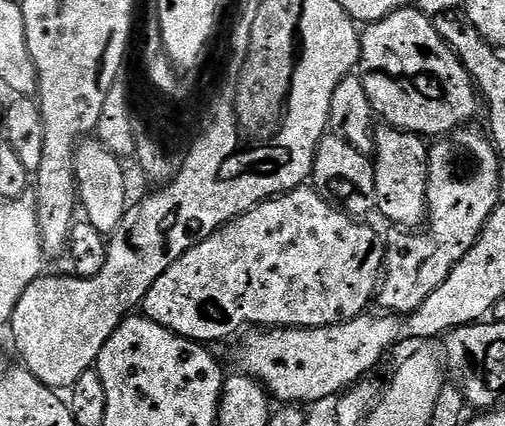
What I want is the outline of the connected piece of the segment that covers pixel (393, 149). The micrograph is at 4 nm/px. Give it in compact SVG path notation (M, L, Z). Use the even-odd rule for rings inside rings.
M388 124L382 125L373 136L375 151L375 188L380 202L379 214L390 218L397 228L417 228L426 221L427 176L429 175L429 146L420 134L408 134Z

